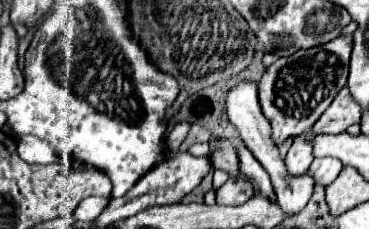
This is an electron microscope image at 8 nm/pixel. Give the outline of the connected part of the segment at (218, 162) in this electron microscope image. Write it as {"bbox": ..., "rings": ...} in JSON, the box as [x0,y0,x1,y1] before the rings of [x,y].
{"bbox":[211,140,243,180],"rings":[[[217,140],[217,142],[213,144],[211,162],[213,162],[213,168],[225,170],[225,172],[229,174],[229,180],[243,176],[243,172],[241,172],[241,168],[239,168],[237,148],[235,148],[231,142],[227,142],[227,140]]]}

